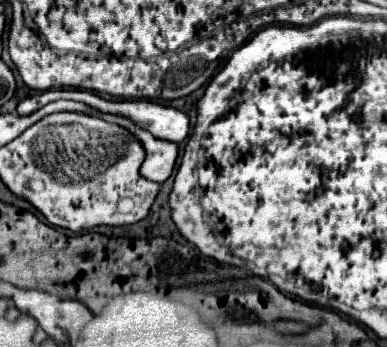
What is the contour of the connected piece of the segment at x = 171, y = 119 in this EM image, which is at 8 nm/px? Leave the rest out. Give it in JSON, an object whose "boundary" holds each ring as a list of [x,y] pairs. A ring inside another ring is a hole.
{"boundary":[[[53,89],[53,91],[45,91],[45,93],[35,93],[27,99],[23,99],[19,105],[17,105],[17,113],[19,115],[31,115],[35,113],[37,109],[45,107],[47,103],[51,101],[57,101],[57,99],[71,99],[71,101],[83,101],[99,111],[105,111],[105,113],[121,113],[121,115],[127,115],[131,117],[133,121],[137,121],[139,125],[143,125],[145,129],[149,129],[155,137],[159,139],[169,139],[169,141],[175,141],[175,143],[181,143],[187,135],[189,135],[189,115],[185,115],[183,111],[175,109],[175,107],[167,107],[167,105],[161,105],[161,103],[153,103],[153,101],[117,101],[117,99],[103,99],[91,91],[79,91],[79,89]]]}

